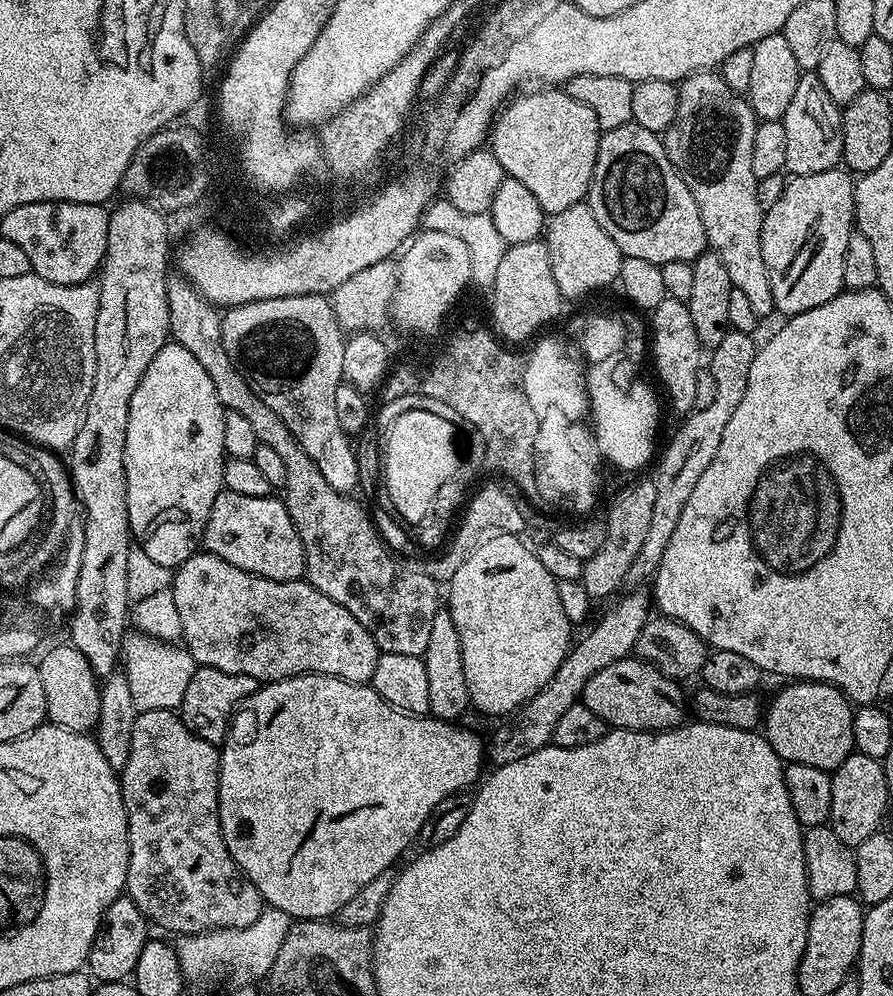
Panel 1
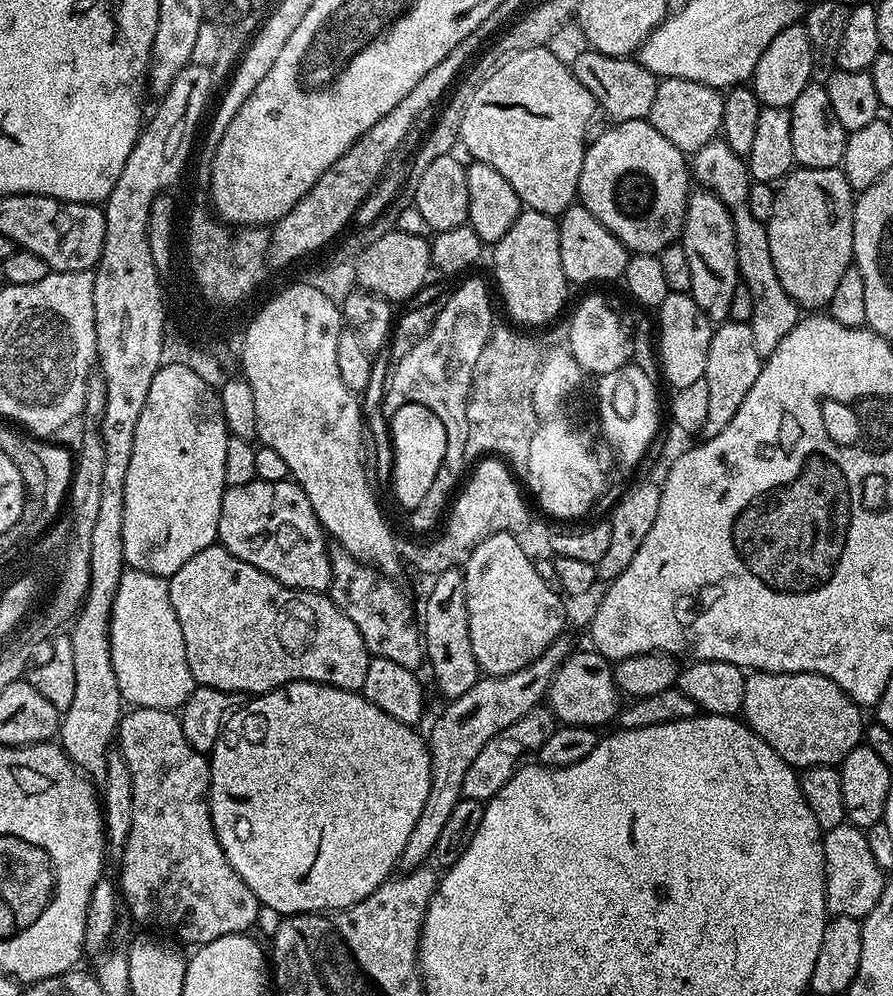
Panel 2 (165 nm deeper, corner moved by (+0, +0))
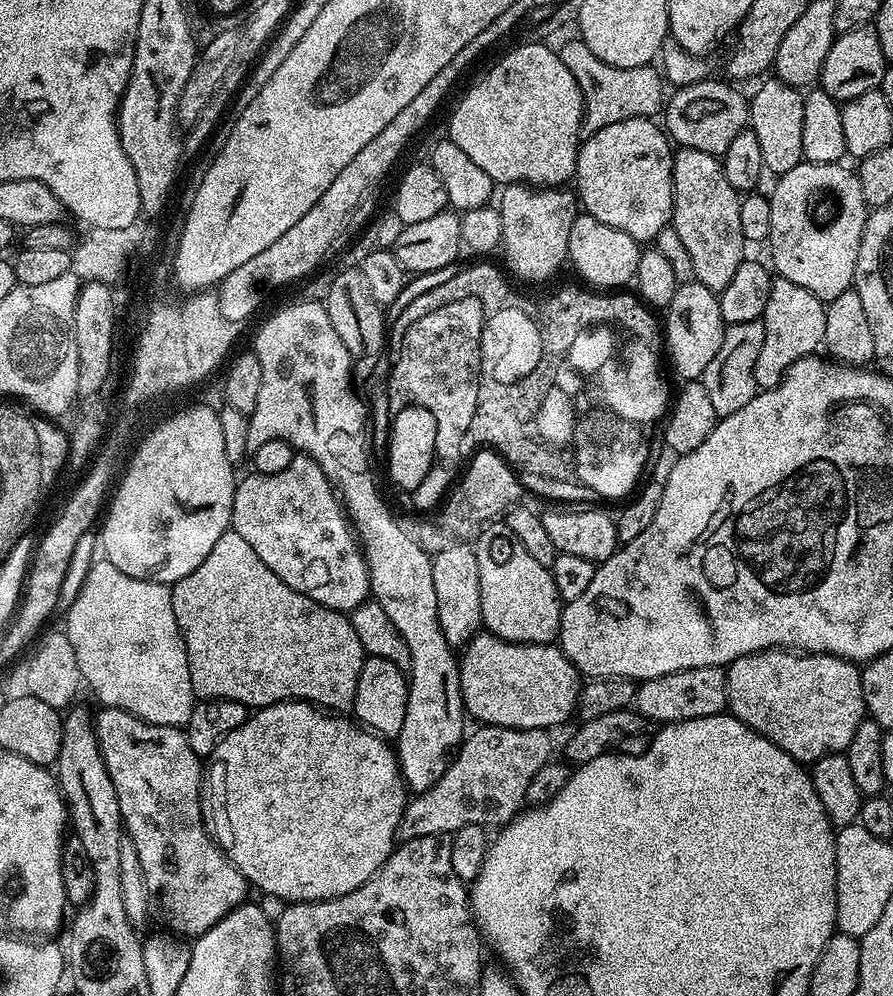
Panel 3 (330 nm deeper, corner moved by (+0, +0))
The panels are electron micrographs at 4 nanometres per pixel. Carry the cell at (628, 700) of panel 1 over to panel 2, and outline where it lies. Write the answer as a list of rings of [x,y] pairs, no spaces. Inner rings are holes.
[[[595,650],[573,651],[560,664],[554,674],[552,685],[548,687],[547,707],[560,724],[577,724],[587,728],[599,729],[600,724],[608,724],[617,719],[622,707],[622,693],[612,677],[613,665],[603,654]]]

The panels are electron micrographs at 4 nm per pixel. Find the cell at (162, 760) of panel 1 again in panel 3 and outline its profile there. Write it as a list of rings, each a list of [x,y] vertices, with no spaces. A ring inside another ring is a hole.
[[[104,706],[99,710],[101,712],[97,711],[94,716],[96,737],[110,782],[114,782],[114,794],[118,798],[124,827],[137,846],[139,861],[146,874],[151,911],[168,927],[165,929],[177,937],[195,938],[206,934],[210,926],[222,922],[226,914],[249,899],[250,885],[220,849],[206,823],[206,808],[202,803],[201,757],[190,750],[187,731],[151,724],[121,708]]]

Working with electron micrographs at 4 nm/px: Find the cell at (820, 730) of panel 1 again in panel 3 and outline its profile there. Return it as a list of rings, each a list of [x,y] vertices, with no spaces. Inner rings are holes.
[[[768,648],[764,652],[755,652],[746,654],[738,658],[733,664],[727,665],[726,675],[728,678],[728,707],[727,711],[731,715],[737,716],[740,721],[748,728],[754,729],[758,734],[762,734],[774,746],[786,750],[790,758],[799,760],[805,766],[815,764],[818,758],[826,758],[835,752],[847,753],[850,742],[858,730],[858,726],[866,718],[866,709],[864,707],[864,695],[862,694],[862,678],[860,677],[861,669],[851,660],[843,660],[837,656],[827,654],[801,654],[796,650],[785,650],[782,648]]]

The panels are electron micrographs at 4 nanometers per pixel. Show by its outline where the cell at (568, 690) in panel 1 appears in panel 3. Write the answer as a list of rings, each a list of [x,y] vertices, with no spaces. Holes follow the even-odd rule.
[[[480,726],[477,727],[477,729],[477,732],[469,731],[467,733],[466,739],[451,757],[449,766],[442,774],[442,778],[440,778],[430,790],[413,795],[411,799],[409,799],[407,806],[404,808],[402,818],[400,819],[400,831],[398,836],[401,841],[422,838],[423,836],[447,837],[449,834],[458,831],[462,826],[478,826],[479,824],[485,826],[491,826],[491,824],[496,824],[495,826],[503,826],[511,822],[515,816],[520,815],[526,804],[526,790],[529,788],[530,782],[534,778],[534,774],[538,774],[538,770],[542,770],[542,766],[546,766],[553,759],[552,740],[548,737],[551,735],[542,728],[522,730],[521,728],[493,728],[491,726]]]

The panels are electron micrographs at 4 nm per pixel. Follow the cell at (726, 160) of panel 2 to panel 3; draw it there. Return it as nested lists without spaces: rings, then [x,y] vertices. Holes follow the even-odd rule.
[[[777,275],[770,286],[770,298],[766,302],[764,321],[764,337],[762,338],[762,354],[758,354],[758,362],[754,362],[754,378],[757,389],[773,388],[782,382],[794,362],[804,356],[811,356],[824,342],[826,334],[825,301],[819,300],[810,290],[802,286],[794,286],[786,277]]]

